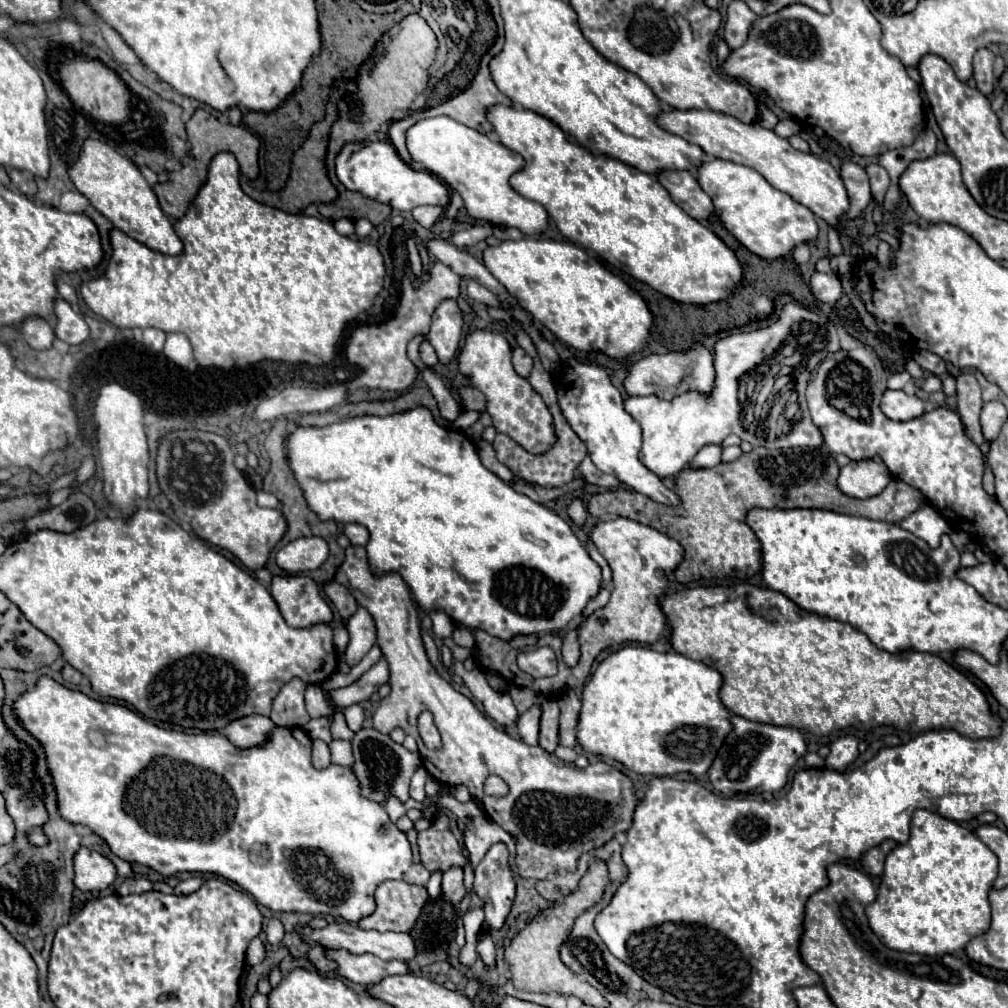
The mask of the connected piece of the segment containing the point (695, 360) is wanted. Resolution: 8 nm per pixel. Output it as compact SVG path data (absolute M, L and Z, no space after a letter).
M693 344L685 352L667 352L667 354L649 354L637 362L631 364L623 386L629 396L649 396L649 394L661 394L663 400L675 398L679 392L685 390L699 390L699 392L711 392L711 384L715 378L713 370L713 356L703 344Z

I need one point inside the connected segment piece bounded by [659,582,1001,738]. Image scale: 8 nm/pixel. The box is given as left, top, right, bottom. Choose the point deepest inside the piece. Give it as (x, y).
(779, 666)

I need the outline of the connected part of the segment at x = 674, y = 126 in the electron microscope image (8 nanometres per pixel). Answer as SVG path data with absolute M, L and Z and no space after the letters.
M669 108L657 116L657 124L663 130L681 136L687 142L701 146L703 152L713 158L723 158L723 160L731 160L731 162L755 168L773 188L787 192L793 200L807 206L815 216L823 218L831 228L837 226L839 216L849 208L843 182L829 162L823 162L815 158L813 154L795 150L785 138L777 136L773 130L759 126L757 122L743 124L735 116L713 112L713 110Z

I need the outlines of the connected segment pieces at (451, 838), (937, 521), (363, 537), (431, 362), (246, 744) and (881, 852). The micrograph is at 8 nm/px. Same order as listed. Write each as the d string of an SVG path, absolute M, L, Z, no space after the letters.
M437 810L435 820L423 832L417 832L417 844L423 866L433 872L447 872L449 868L463 868L467 858L463 854L461 844L451 832L451 820L443 810Z
M925 504L919 512L913 514L913 522L911 520L901 520L899 526L911 534L915 534L917 538L925 540L929 544L929 548L939 548L939 540L943 536L943 532L951 532L951 526L945 522L945 518L929 504Z
M347 524L345 536L351 540L351 544L359 544L359 546L365 546L369 540L369 532L361 524Z
M423 340L423 342L421 342L419 352L421 352L421 360L423 360L425 366L435 366L435 364L437 364L439 358L437 358L437 352L435 352L435 348L431 346L429 340Z
M251 714L237 718L225 726L225 736L235 744L237 748L251 748L251 744L263 744L267 738L267 732L271 732L275 724L267 716Z
M885 840L881 842L879 846L867 850L861 858L861 866L863 866L863 872L867 872L869 876L881 876L883 874L883 862L885 862L885 856L887 852L895 848L895 842L893 840Z

